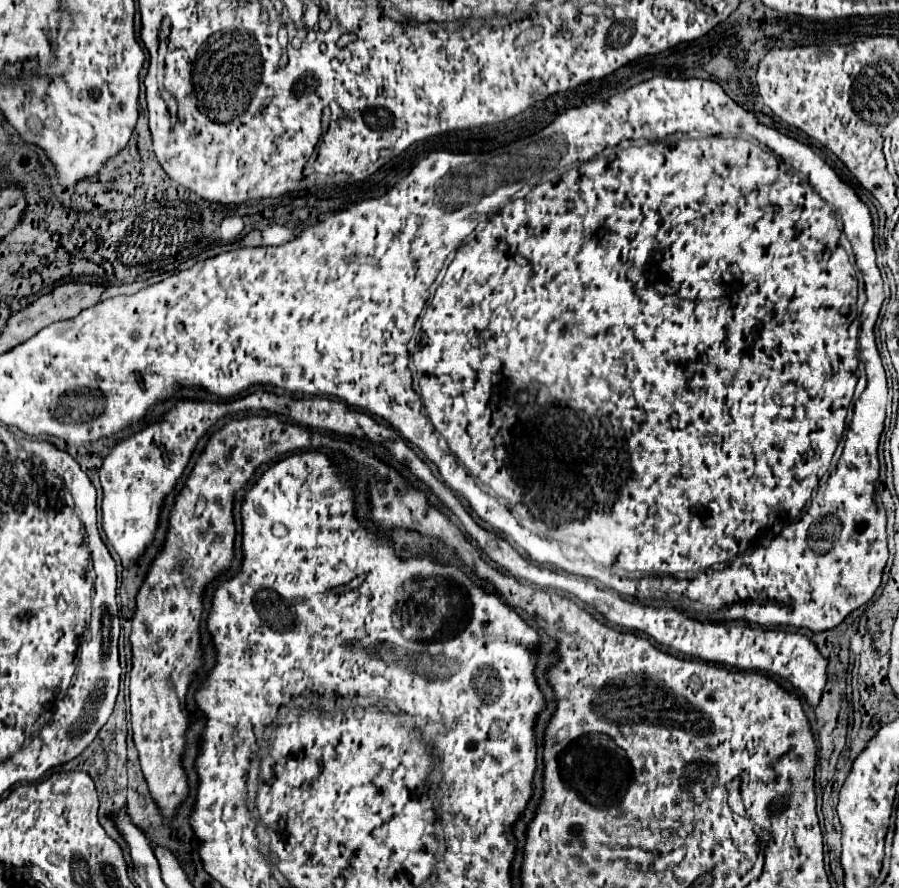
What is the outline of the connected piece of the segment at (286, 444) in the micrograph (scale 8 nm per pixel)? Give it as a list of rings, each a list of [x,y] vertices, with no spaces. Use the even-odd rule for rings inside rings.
[[[248,415],[248,417],[240,417],[240,419],[232,419],[228,421],[222,429],[218,429],[216,433],[210,435],[204,451],[198,455],[196,463],[194,463],[194,469],[190,473],[190,477],[184,481],[184,487],[180,489],[180,493],[176,495],[174,499],[174,505],[172,505],[172,511],[170,511],[170,519],[168,519],[168,533],[166,533],[166,543],[162,547],[162,551],[154,557],[150,569],[148,569],[148,575],[136,595],[136,611],[134,611],[134,617],[132,617],[132,633],[130,633],[130,647],[132,647],[132,671],[130,671],[130,715],[132,715],[132,739],[134,739],[134,745],[140,753],[140,765],[142,765],[142,773],[148,781],[148,787],[150,787],[150,793],[154,797],[154,801],[158,803],[158,807],[162,809],[164,817],[172,817],[176,813],[176,807],[182,803],[182,799],[188,795],[188,783],[186,783],[186,775],[180,767],[180,755],[184,751],[184,733],[186,733],[186,727],[188,727],[188,719],[186,719],[186,711],[184,711],[184,705],[186,705],[186,691],[188,691],[188,685],[196,673],[196,669],[202,665],[202,653],[200,653],[200,647],[198,647],[198,623],[200,623],[200,615],[202,615],[202,591],[204,591],[204,585],[208,585],[218,573],[222,573],[232,557],[234,557],[234,537],[236,537],[236,527],[234,527],[234,521],[232,521],[232,495],[244,487],[244,483],[254,475],[256,467],[262,465],[264,461],[272,461],[276,459],[278,455],[284,455],[286,451],[298,451],[298,449],[308,449],[308,427],[302,427],[302,425],[296,425],[296,423],[286,423],[286,421],[280,421],[276,415]],[[198,501],[206,501],[204,509],[198,509]]]

